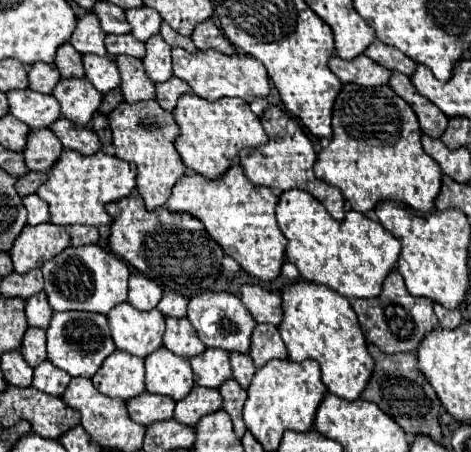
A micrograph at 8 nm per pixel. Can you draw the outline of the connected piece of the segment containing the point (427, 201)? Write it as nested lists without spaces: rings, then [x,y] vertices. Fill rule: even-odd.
[[[354,83],[344,85],[334,103],[332,129],[332,141],[320,151],[314,173],[320,181],[338,187],[350,209],[368,213],[382,201],[396,201],[416,211],[434,211],[442,171],[422,149],[416,113],[390,87],[364,89]]]

